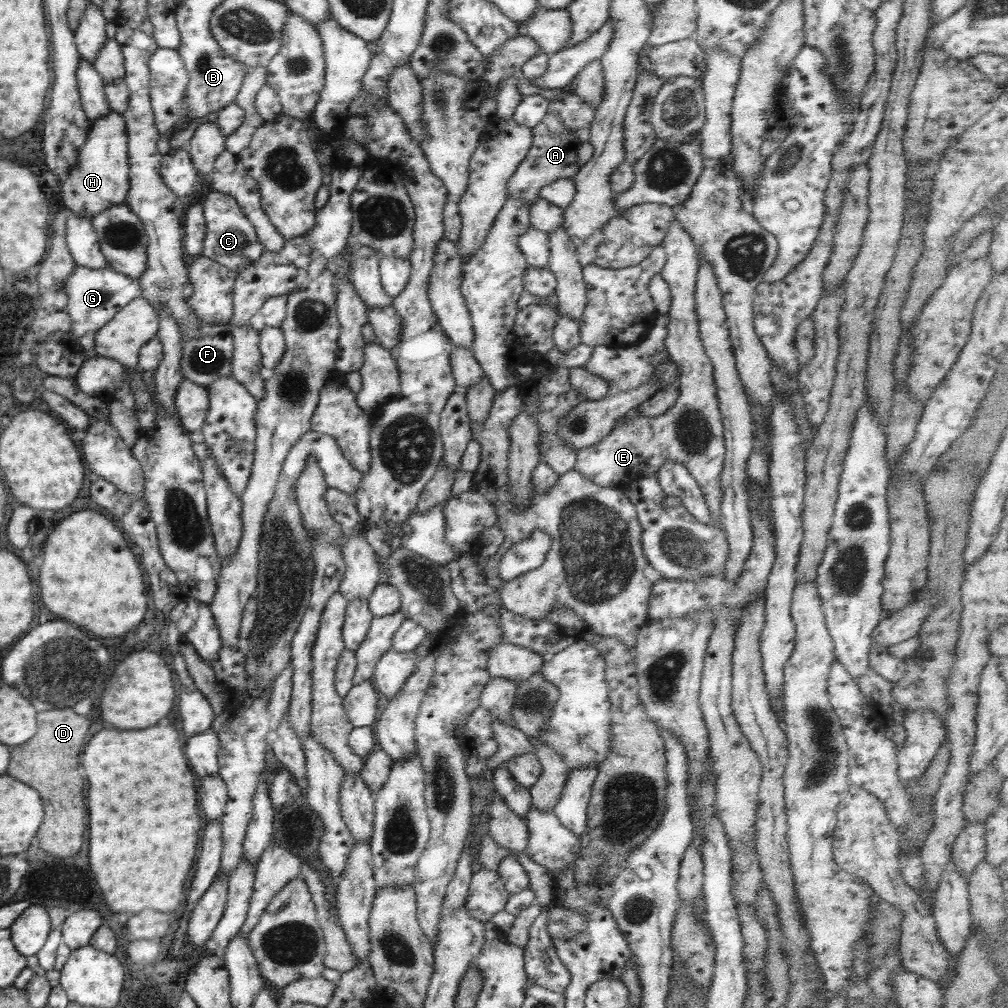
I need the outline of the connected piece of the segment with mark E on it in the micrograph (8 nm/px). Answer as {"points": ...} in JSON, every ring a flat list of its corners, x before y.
{"points":[[676,216,668,225,661,247,667,259,659,276,668,284,671,292,665,344,671,361,679,368,680,381,676,382,679,387,678,398,661,416,628,414,629,419,622,417,600,442,577,450,577,463,573,470,581,472,584,478,597,486,620,489,644,476,652,476,665,462,681,462,691,472,705,496,705,503,713,514,713,522,710,524,723,529,719,514,723,499,721,472,726,447,713,366,700,341,695,311,698,251,692,237,682,229]]}

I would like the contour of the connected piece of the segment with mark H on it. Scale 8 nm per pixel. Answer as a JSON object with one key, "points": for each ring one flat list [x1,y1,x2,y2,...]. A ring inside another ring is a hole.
{"points":[[111,110,106,116,92,121,87,141,80,147,79,159,72,166,68,176,61,181,61,196,64,207,76,215,94,217,112,204,123,204,129,193,129,162,125,120,121,114]]}

